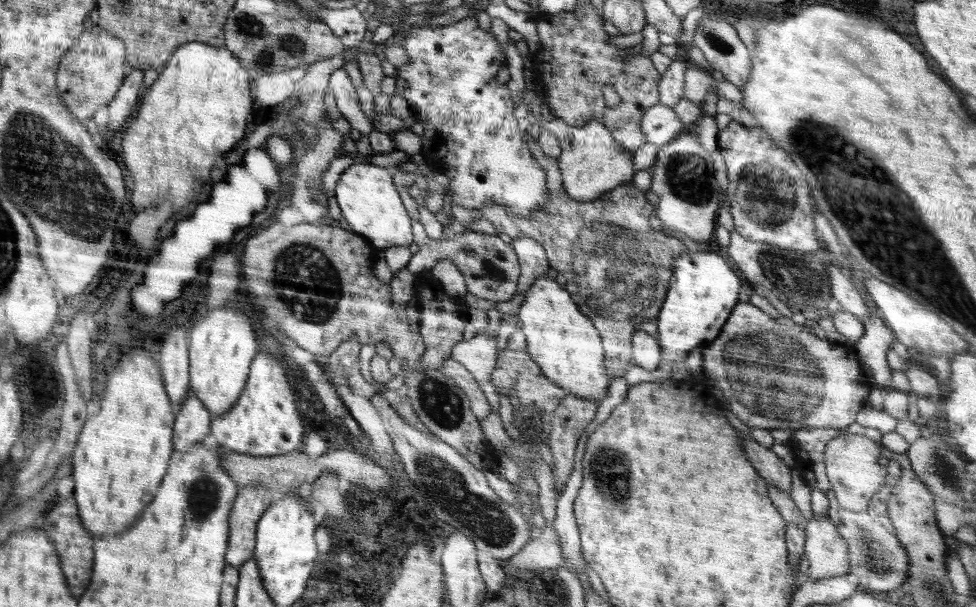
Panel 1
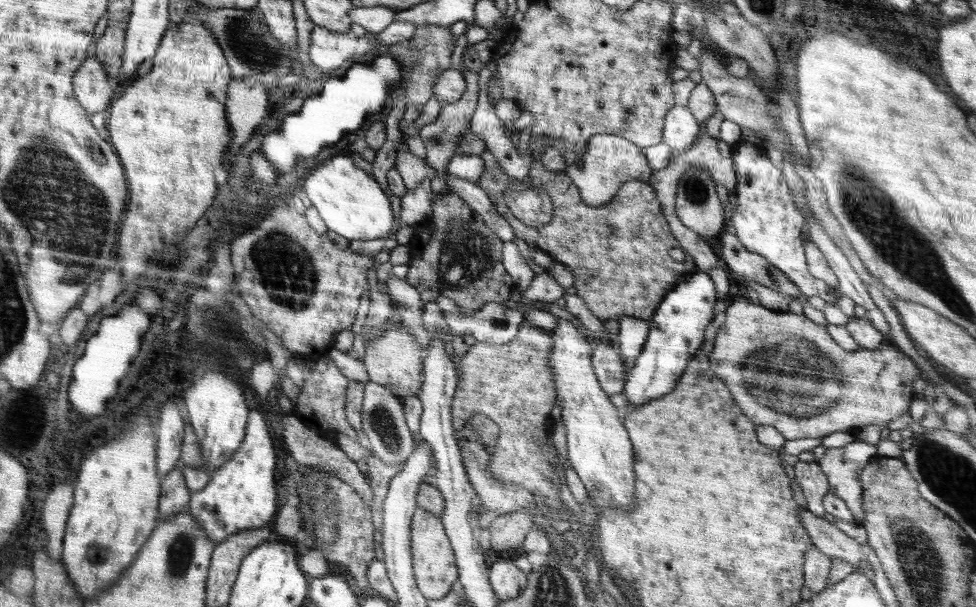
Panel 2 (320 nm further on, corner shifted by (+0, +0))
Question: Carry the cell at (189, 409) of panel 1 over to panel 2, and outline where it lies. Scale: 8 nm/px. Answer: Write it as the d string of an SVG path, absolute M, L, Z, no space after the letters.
M179 463L172 471L170 471L162 479L162 496L161 496L161 506L160 513L162 518L168 518L180 513L189 504L192 499L192 491L186 486L182 469L184 465Z

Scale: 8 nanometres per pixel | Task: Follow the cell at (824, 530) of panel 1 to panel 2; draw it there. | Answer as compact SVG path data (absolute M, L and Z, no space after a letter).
M798 461L794 466L795 480L806 496L806 509L812 514L824 515L823 498L829 490L828 478L818 462Z

